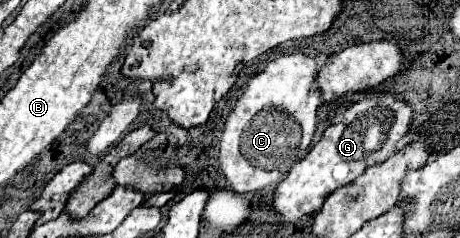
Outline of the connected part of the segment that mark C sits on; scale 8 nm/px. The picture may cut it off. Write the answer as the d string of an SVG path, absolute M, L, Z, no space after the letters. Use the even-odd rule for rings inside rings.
M280 56L246 84L220 140L220 166L234 192L256 192L278 184L296 162L306 158L316 130L316 110L322 100L318 92L312 92L316 68L318 64L310 56Z

